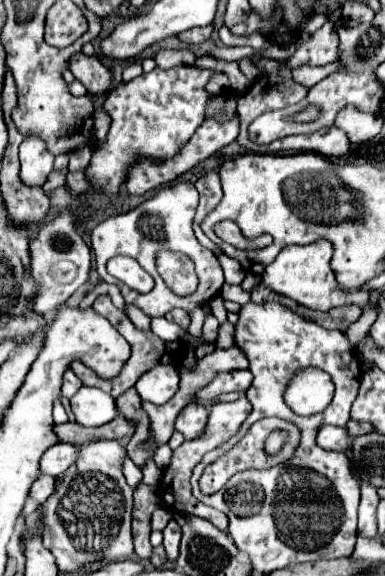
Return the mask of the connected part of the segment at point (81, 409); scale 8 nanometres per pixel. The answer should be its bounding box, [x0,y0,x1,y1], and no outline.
[71,386,119,428]

